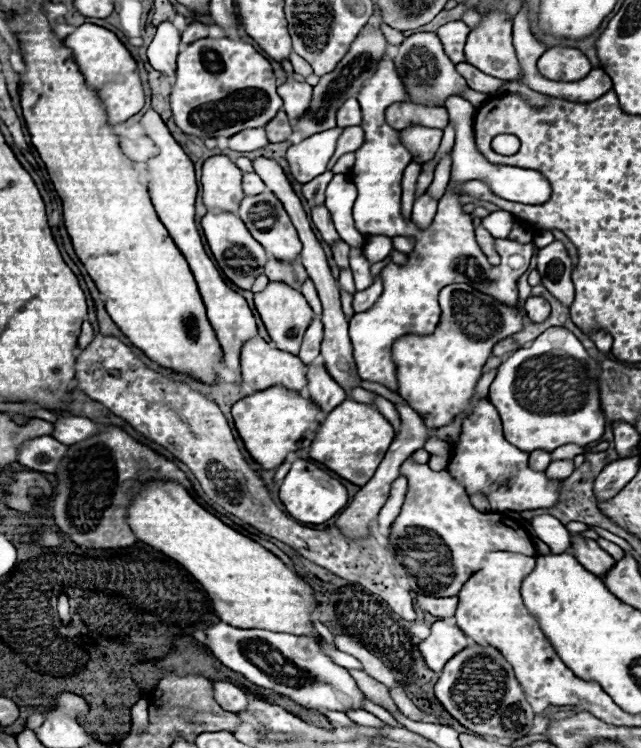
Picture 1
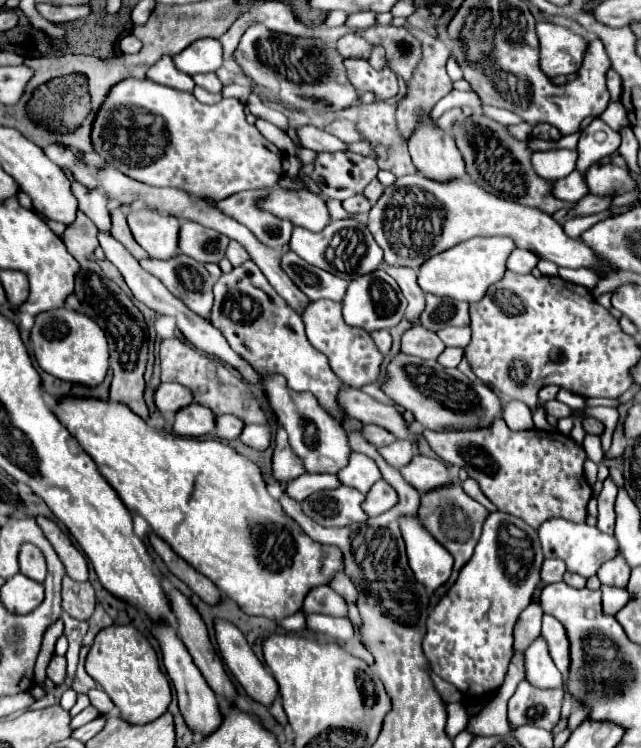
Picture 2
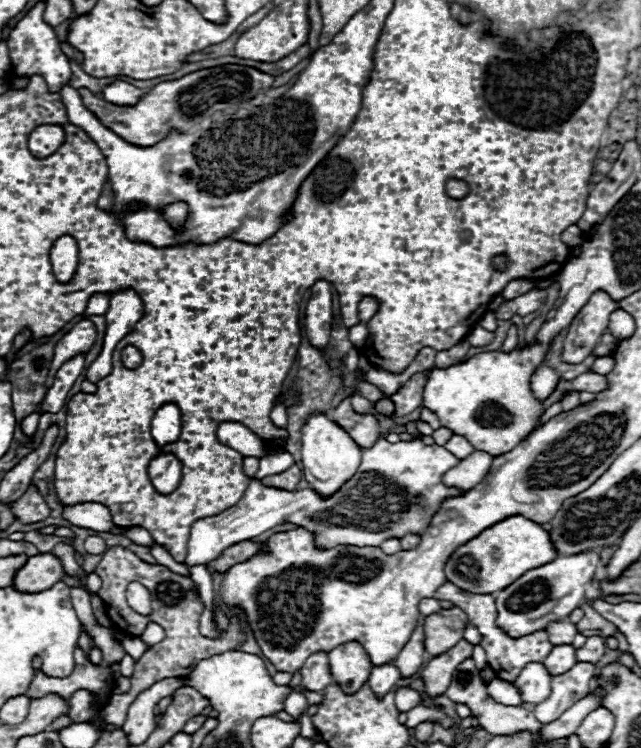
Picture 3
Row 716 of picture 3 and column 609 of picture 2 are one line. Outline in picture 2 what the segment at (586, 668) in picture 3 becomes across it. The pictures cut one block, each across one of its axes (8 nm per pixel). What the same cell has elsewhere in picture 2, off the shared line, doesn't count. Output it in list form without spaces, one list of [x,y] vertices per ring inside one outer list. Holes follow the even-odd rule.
[[[550,518],[546,520],[540,528],[538,528],[538,536],[544,548],[544,558],[560,558],[566,562],[566,568],[590,578],[596,574],[596,570],[600,568],[602,562],[606,562],[608,558],[612,558],[612,554],[616,554],[618,550],[618,542],[614,536],[608,536],[600,530],[596,530],[596,526],[588,526],[588,524],[576,524],[564,518]]]

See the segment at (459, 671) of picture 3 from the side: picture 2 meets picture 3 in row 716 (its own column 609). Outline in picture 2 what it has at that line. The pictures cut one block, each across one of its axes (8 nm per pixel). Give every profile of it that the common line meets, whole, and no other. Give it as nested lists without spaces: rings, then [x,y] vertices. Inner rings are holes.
[[[612,478],[604,480],[604,488],[598,494],[598,524],[596,528],[604,534],[614,534],[614,502],[616,502],[618,488]]]

